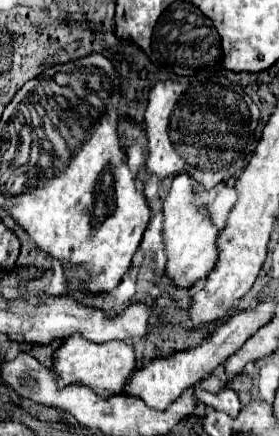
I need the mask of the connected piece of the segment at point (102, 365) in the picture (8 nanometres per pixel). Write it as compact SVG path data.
M75 334L75 336L67 338L63 342L63 346L55 352L53 370L57 372L61 386L85 384L91 390L95 390L95 394L99 394L101 398L109 398L115 394L123 394L123 386L133 376L135 366L137 366L135 348L131 344L121 342L121 340L113 340L107 344L95 344L95 342L87 342L87 338L81 338Z

